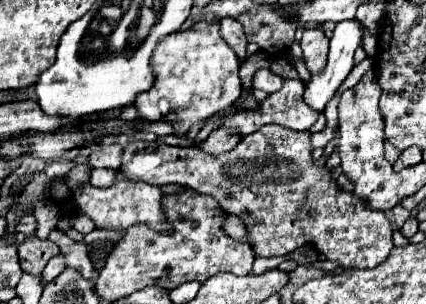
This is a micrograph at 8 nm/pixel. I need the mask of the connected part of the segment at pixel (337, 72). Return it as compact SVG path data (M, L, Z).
M355 19L337 23L333 37L331 37L327 67L321 73L311 75L311 81L305 85L303 99L315 111L323 113L327 101L337 93L345 77L355 67L353 53L361 43L361 35L363 35L361 23Z

